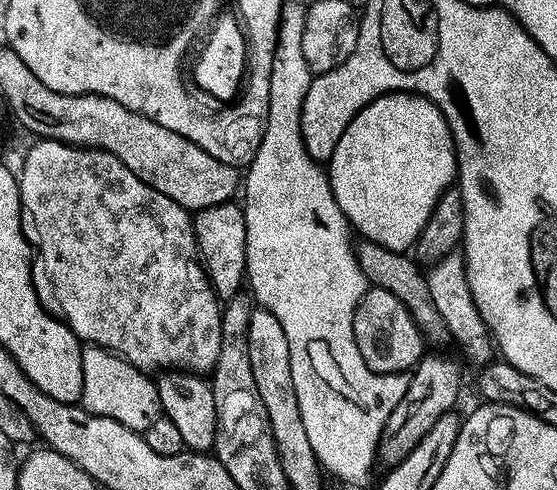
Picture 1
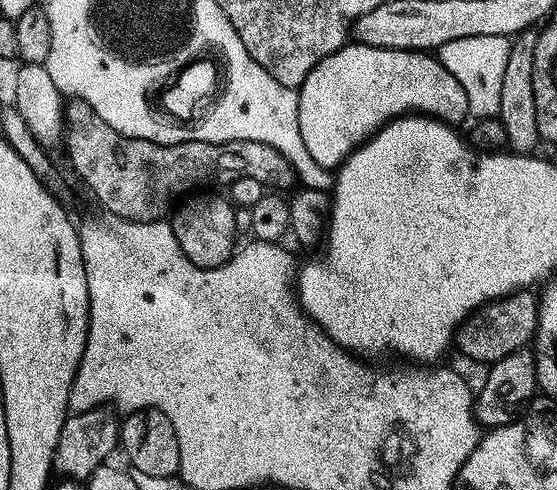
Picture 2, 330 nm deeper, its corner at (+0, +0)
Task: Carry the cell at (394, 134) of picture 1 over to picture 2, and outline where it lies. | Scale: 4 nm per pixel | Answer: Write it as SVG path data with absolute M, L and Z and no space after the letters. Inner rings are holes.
M349 42L318 62L306 82L300 85L298 95L298 126L302 130L302 142L306 142L310 158L329 170L339 169L352 151L398 116L423 114L453 126L460 126L470 116L466 90L462 90L458 78L454 78L454 74L450 74L435 55L424 50L379 48L359 42Z

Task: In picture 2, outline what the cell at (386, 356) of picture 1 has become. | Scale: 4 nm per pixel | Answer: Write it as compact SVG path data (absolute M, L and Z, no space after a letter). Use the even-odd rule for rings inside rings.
M517 290L503 300L493 300L476 309L463 324L460 325L454 340L472 360L477 360L483 366L496 364L506 354L514 354L514 350L527 348L533 343L538 326L537 297L528 290Z

